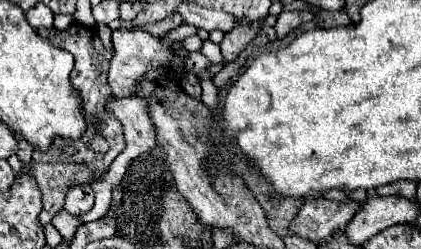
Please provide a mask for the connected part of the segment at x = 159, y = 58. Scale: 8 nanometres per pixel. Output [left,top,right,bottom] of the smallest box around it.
[108,29,188,97]

